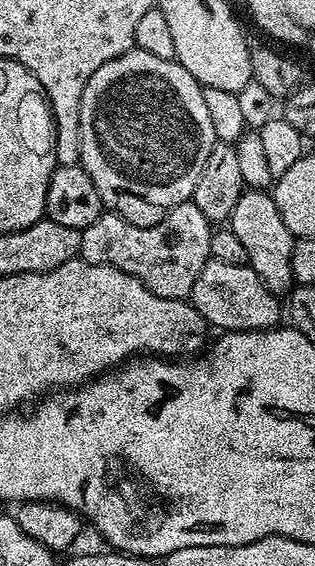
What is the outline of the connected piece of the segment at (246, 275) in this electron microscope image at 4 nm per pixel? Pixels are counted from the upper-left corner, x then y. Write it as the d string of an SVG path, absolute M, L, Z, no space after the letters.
M214 259L201 267L201 275L197 275L197 283L193 283L193 291L189 298L191 305L207 321L208 326L219 328L219 331L236 329L274 329L280 324L281 301L276 294L265 287L265 283L251 269L250 264L234 265L221 263Z

